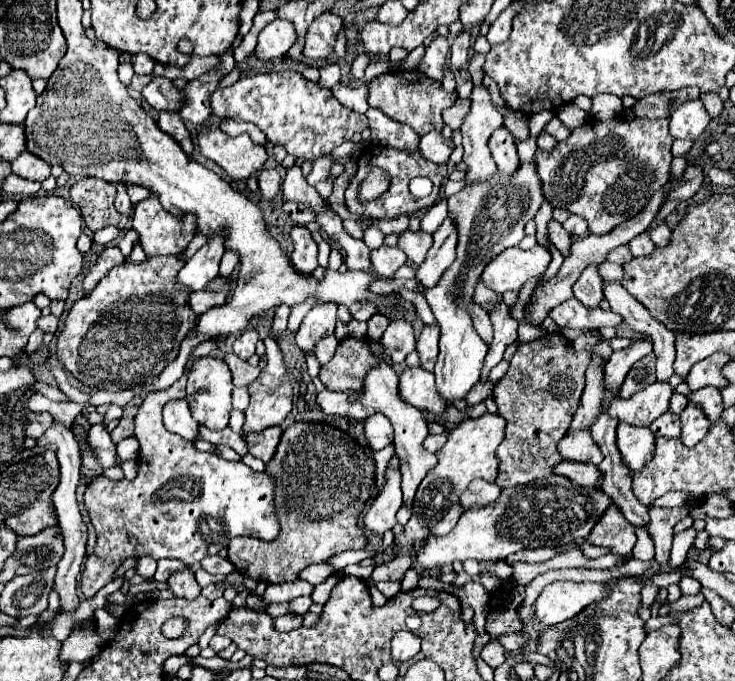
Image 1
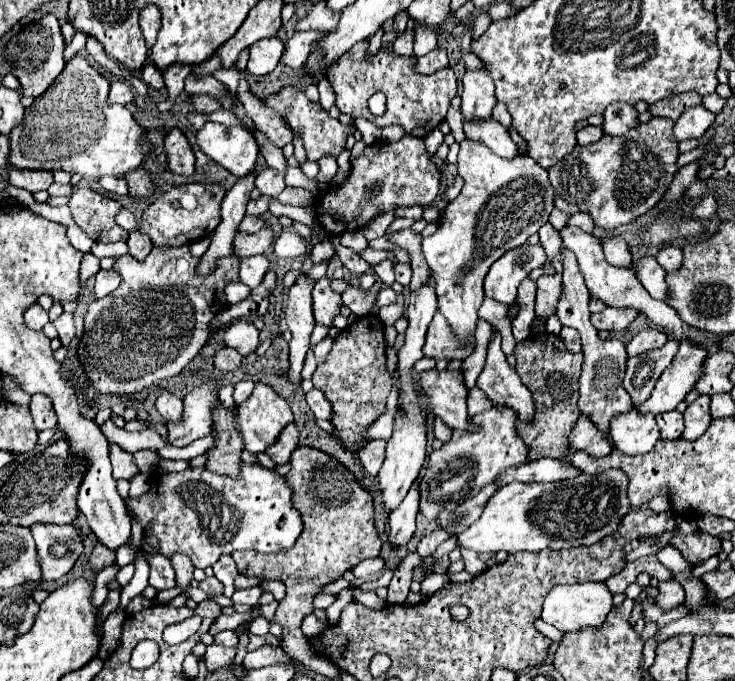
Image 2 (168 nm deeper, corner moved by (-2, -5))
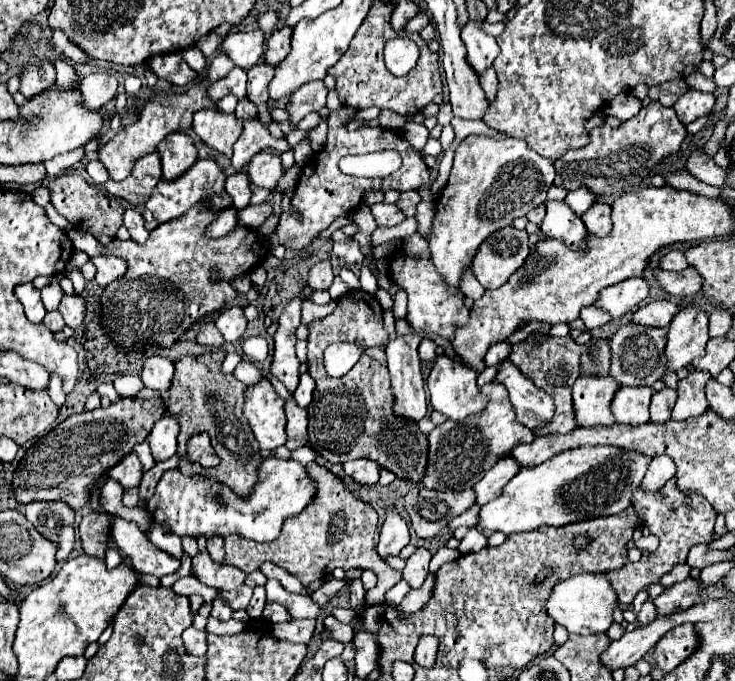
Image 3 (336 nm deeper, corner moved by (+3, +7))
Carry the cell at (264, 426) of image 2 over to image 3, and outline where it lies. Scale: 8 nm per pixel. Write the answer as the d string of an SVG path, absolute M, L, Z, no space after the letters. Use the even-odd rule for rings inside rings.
M262 378L244 392L244 416L256 436L260 448L274 450L286 442L284 426L284 400L276 394L274 386Z

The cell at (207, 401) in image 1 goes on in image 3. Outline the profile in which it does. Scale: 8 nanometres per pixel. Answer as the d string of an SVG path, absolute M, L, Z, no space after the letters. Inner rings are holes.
M166 412L152 428L152 434L148 436L150 442L150 450L152 456L156 460L166 460L170 456L176 454L178 450L178 434L180 434L180 424L176 416L170 416L170 412Z

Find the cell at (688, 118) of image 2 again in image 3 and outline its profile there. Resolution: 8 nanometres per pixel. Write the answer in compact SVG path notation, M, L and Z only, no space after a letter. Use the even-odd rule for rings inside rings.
M688 90L678 98L674 110L682 124L690 124L700 116L706 116L714 106L714 94L704 94L698 90Z

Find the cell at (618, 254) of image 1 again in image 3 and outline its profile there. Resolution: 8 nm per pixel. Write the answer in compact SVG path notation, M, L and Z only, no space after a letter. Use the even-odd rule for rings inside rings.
M594 202L592 208L582 216L586 228L594 236L608 236L612 232L612 220L610 220L612 208L606 202Z

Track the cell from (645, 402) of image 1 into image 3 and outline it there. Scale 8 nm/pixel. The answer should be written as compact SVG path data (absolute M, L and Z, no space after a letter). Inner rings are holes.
M690 304L682 308L668 326L666 344L666 370L676 372L688 368L694 358L706 354L708 342L708 314Z

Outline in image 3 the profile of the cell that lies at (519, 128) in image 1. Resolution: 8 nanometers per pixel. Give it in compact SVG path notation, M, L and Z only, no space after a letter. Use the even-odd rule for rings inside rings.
M488 68L482 76L480 76L480 84L486 92L486 98L492 102L496 98L496 92L498 92L498 78L496 78L496 72L492 68Z

